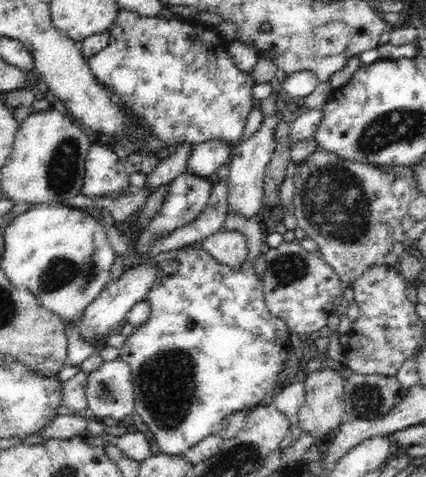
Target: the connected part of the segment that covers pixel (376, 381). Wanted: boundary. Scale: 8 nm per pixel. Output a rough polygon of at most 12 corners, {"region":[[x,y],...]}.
{"region":[[344,377],[345,420],[377,419],[403,401],[397,377]]}

